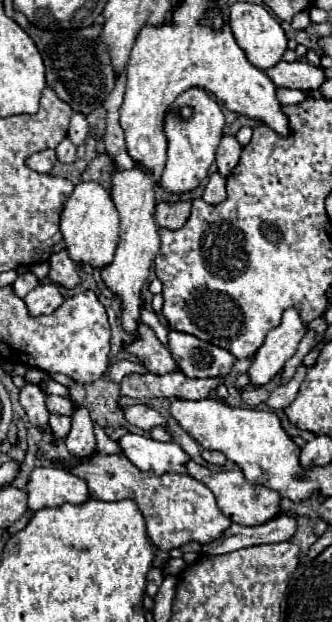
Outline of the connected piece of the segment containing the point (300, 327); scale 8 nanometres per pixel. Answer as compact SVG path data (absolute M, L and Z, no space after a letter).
M287 309L283 313L281 325L275 327L265 343L259 347L259 351L253 357L249 377L253 385L265 385L269 383L283 365L295 355L299 341L305 337L307 325L301 319L301 313L297 309Z

